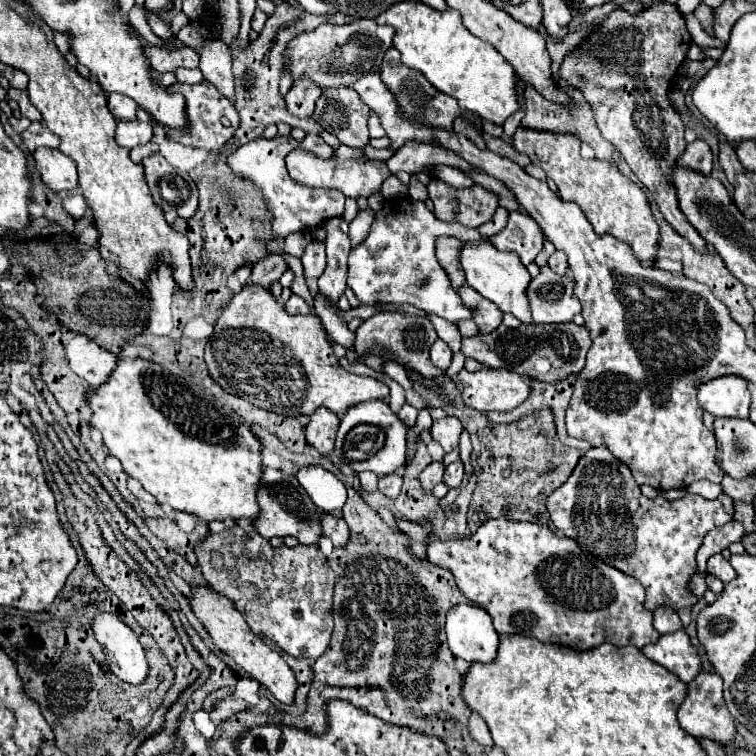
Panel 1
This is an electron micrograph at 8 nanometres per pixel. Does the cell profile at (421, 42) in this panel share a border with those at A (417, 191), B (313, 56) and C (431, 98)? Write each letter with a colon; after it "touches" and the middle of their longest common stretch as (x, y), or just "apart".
A: apart
B: touches (391, 26)
C: touches (427, 78)

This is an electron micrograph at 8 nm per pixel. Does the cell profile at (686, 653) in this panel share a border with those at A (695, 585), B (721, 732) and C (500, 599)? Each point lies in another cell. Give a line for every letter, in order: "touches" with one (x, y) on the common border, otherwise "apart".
A: apart
B: touches (695, 677)
C: touches (651, 642)

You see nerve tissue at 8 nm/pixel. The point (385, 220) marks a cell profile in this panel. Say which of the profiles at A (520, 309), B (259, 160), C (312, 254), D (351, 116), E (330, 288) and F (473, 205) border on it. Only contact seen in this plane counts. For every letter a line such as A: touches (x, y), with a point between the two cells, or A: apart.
A: touches (473, 243)
B: apart
C: apart
D: apart
E: touches (346, 268)
F: touches (453, 221)

